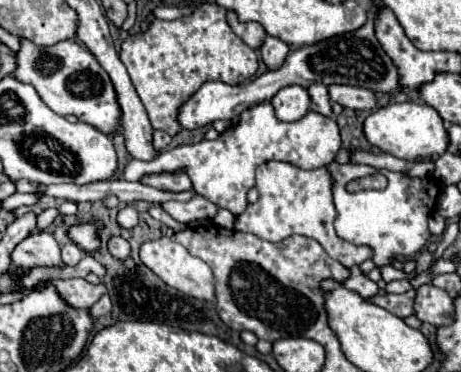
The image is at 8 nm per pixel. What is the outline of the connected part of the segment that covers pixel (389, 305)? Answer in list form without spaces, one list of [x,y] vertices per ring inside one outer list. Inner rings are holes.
[[[407,291],[407,293],[401,293],[401,295],[375,295],[371,297],[369,301],[373,301],[375,305],[391,311],[393,315],[397,317],[407,317],[407,315],[413,315],[413,299],[415,299],[415,291]]]

